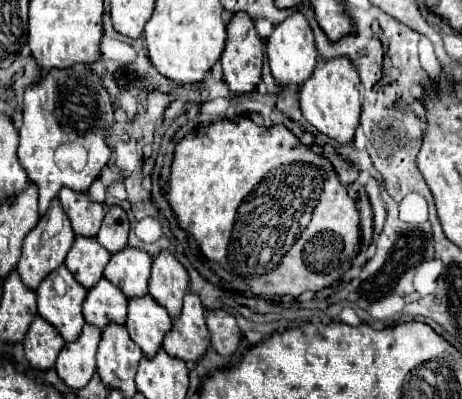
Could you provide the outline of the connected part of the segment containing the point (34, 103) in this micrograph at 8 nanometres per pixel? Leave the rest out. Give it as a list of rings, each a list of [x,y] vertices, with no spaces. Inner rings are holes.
[[[74,65],[68,71],[50,71],[40,77],[38,85],[26,91],[18,159],[28,175],[28,181],[38,187],[40,215],[48,211],[50,201],[58,197],[62,187],[68,187],[76,193],[88,191],[112,155],[104,141],[112,125],[112,99],[108,97],[100,77],[86,65]],[[62,147],[76,147],[86,155],[80,163],[72,161],[72,157],[56,157],[58,149]]]

